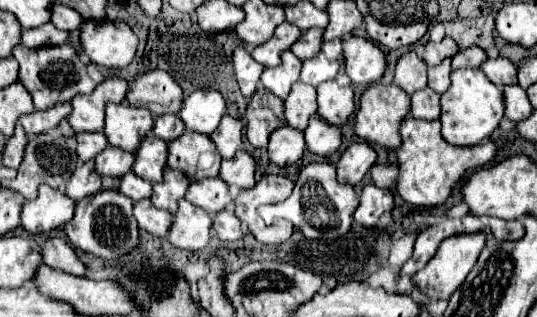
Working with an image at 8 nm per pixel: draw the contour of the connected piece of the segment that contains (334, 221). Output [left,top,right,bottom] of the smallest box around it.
[270,162,358,238]

